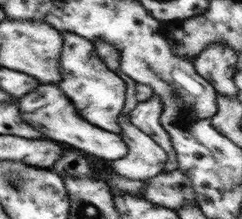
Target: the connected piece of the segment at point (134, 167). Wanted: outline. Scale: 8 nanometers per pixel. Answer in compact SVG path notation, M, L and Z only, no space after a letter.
M129 114L119 116L121 136L128 146L128 153L112 161L112 169L128 179L148 181L164 172L166 152L147 133L130 122Z

